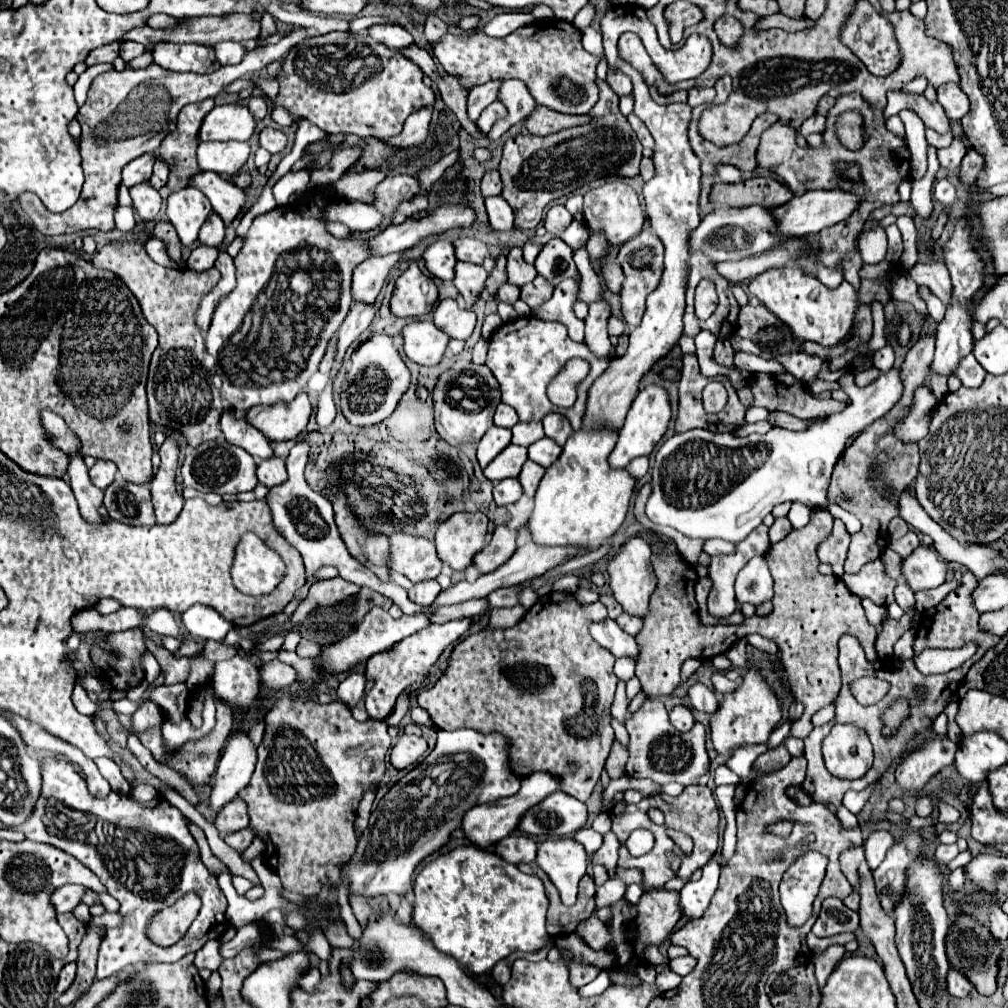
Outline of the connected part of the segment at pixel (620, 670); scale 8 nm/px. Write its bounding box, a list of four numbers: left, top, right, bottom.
[614,657,636,681]

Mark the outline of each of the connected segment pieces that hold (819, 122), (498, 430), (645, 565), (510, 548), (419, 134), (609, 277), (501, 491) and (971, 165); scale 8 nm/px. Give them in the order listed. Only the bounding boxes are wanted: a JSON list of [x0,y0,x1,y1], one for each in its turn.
[[796,113,826,137],[478,427,512,469],[606,537,656,617],[474,525,518,573],[386,109,430,147],[602,261,624,293],[494,479,522,505],[958,149,984,183]]

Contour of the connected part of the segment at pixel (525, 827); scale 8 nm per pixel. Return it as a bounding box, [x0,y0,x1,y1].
[518,791,588,837]

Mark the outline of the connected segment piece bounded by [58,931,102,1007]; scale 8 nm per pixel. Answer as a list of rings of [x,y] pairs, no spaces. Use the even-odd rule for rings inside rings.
[[[88,931],[78,947],[78,975],[74,979],[74,983],[70,985],[70,989],[66,993],[62,993],[58,997],[58,1003],[62,1007],[72,1005],[74,1001],[78,1001],[94,983],[94,975],[96,975],[96,955],[98,955],[98,947],[100,947],[100,935],[94,931]]]

